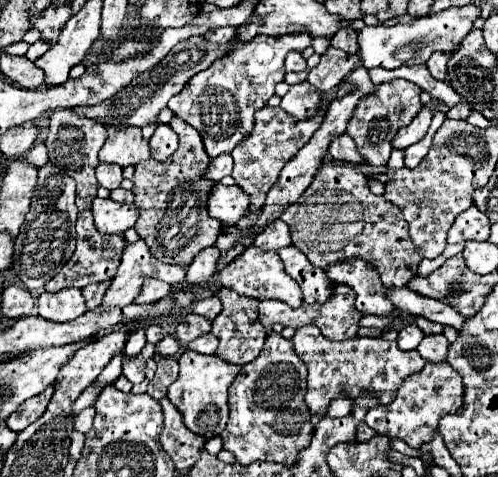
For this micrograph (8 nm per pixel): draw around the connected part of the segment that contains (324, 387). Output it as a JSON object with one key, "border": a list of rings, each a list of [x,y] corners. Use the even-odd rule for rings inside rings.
{"border":[[[316,325],[298,327],[292,337],[294,349],[298,357],[306,363],[306,395],[304,401],[312,415],[326,415],[326,409],[334,397],[348,395],[350,399],[360,397],[362,393],[374,393],[382,405],[394,401],[396,391],[402,385],[402,379],[424,369],[426,361],[422,361],[418,351],[402,351],[396,341],[386,339],[370,339],[370,337],[354,337],[348,341],[330,341],[326,339]]]}

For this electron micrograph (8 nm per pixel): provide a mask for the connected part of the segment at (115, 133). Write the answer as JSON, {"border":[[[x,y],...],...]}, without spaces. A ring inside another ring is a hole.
{"border":[[[108,129],[106,145],[100,149],[102,163],[116,163],[120,167],[136,165],[150,157],[148,141],[142,137],[140,129]]]}

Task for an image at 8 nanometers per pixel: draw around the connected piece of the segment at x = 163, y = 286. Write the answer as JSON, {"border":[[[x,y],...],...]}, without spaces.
{"border":[[[146,279],[144,287],[142,287],[142,291],[140,291],[140,295],[138,295],[138,299],[134,303],[140,303],[140,305],[144,305],[144,303],[156,303],[162,297],[170,295],[170,291],[172,291],[172,287],[168,283],[164,283],[164,281]]]}

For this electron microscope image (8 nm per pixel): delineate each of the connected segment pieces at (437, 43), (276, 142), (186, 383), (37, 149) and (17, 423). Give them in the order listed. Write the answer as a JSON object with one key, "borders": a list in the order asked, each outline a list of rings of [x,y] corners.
{"borders":[[[[474,3],[464,5],[464,7],[454,7],[446,9],[434,15],[426,15],[420,19],[414,19],[412,23],[406,25],[396,25],[396,27],[364,27],[358,33],[358,45],[360,45],[360,59],[366,69],[372,67],[384,67],[384,69],[396,69],[400,65],[406,65],[412,59],[412,65],[422,65],[430,59],[432,53],[454,53],[458,45],[462,43],[462,37],[474,29],[474,21],[480,17],[482,9]]],[[[322,101],[322,109],[318,109],[318,113],[314,113],[314,117],[308,117],[306,121],[298,121],[296,117],[290,117],[284,109],[268,107],[268,105],[256,113],[254,131],[232,151],[232,159],[234,159],[232,177],[236,185],[250,195],[250,207],[246,215],[258,211],[264,205],[266,193],[278,181],[282,167],[312,139],[314,131],[320,127],[324,119],[324,113],[326,113],[326,101]]],[[[184,351],[178,363],[180,363],[180,375],[168,387],[168,399],[182,413],[184,425],[190,431],[206,439],[220,435],[228,423],[228,387],[240,373],[240,367],[228,365],[218,355],[198,355],[194,351]]],[[[38,143],[38,145],[34,145],[28,153],[26,153],[26,160],[36,167],[40,168],[48,163],[48,154],[47,148],[44,143]]],[[[44,389],[38,397],[32,397],[30,401],[24,401],[24,403],[6,419],[6,425],[8,425],[14,433],[24,431],[30,423],[34,423],[38,417],[42,417],[42,413],[46,411],[46,405],[48,405],[52,393],[54,393],[54,389]]]]}

